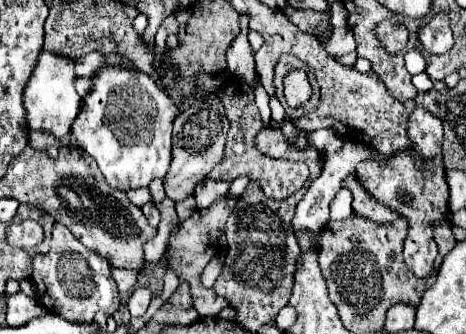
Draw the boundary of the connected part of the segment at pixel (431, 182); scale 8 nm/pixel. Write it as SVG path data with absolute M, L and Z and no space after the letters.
M400 152L392 158L390 166L374 166L374 162L364 162L362 166L358 166L358 174L356 174L358 182L384 206L388 206L390 210L394 210L396 214L404 216L408 220L408 228L410 228L410 238L412 234L422 234L430 240L430 266L434 262L436 256L436 242L434 242L434 226L442 220L450 218L450 210L448 210L448 186L446 186L446 178L442 178L442 170L430 170L430 174L418 174L418 170L414 170L414 166L410 166L410 158L406 158L406 152Z

